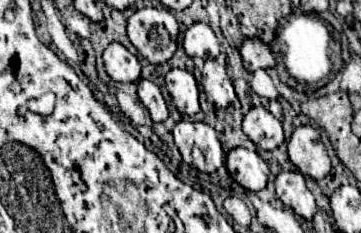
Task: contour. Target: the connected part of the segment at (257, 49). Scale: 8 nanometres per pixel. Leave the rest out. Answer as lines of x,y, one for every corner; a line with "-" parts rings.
244,38
240,46
240,54
244,60
244,68
248,72
254,72
258,68
272,68
276,64
268,44
262,42
260,38

